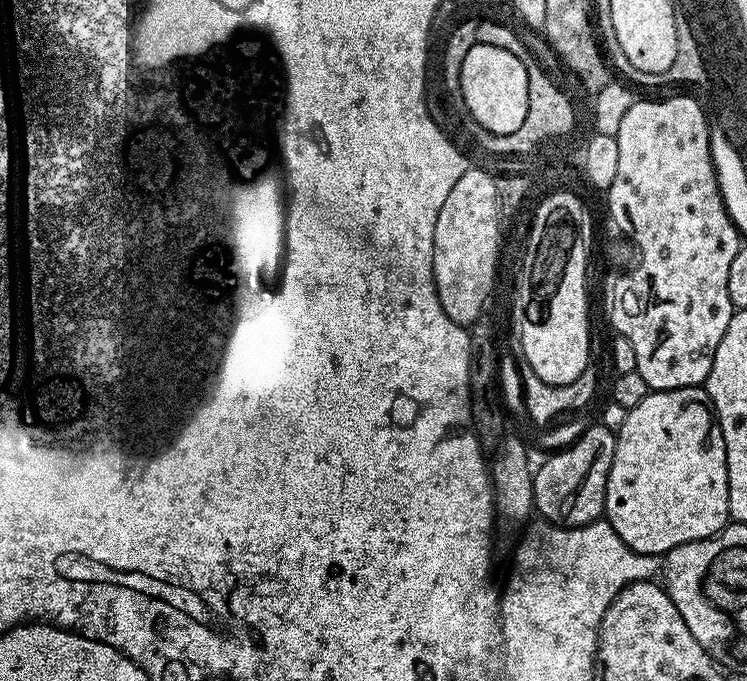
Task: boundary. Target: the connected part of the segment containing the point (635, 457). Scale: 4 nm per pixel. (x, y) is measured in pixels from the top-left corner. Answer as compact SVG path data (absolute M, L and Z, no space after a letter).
M703 387L695 388L675 388L665 392L649 391L638 406L627 409L624 421L616 432L616 449L614 450L614 462L610 466L610 474L606 482L606 498L604 499L603 519L607 520L609 526L630 546L632 552L646 554L647 556L663 557L670 550L682 546L686 542L695 540L705 540L708 536L715 536L717 532L723 530L724 525L729 523L728 514L728 467L726 466L726 446L722 438L722 430L716 423L716 413L712 407L711 400L708 399L707 391Z

